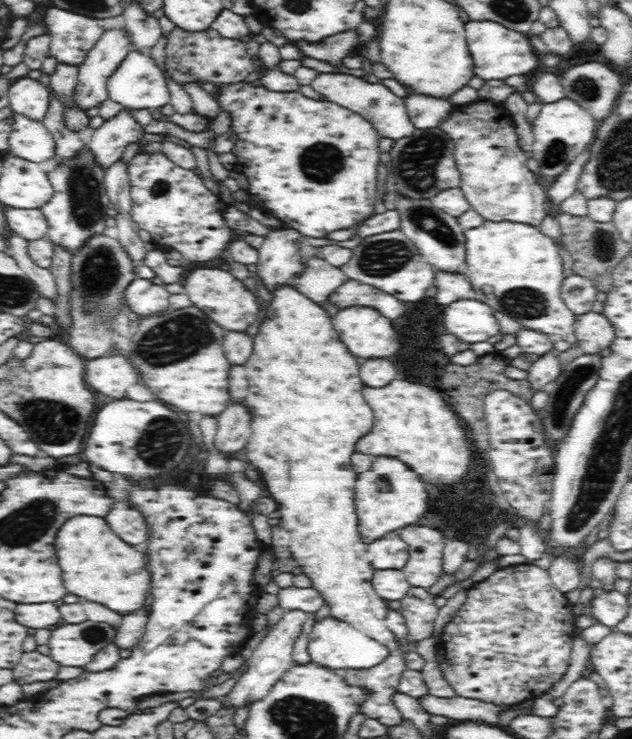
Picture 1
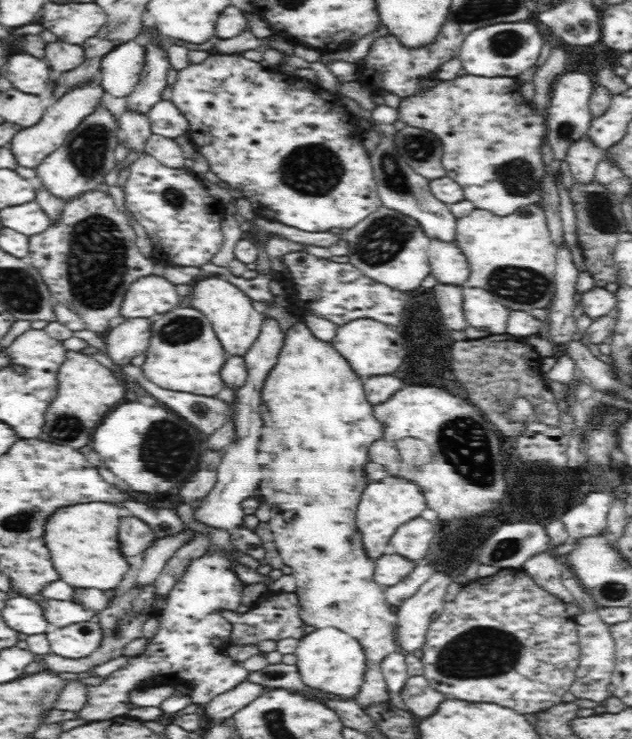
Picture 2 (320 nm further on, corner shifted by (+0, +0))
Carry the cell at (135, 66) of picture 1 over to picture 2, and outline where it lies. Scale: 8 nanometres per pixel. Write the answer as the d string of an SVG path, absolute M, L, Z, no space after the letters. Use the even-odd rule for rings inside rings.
M130 40L102 56L98 81L108 94L116 98L128 96L140 83L144 64L144 46Z

